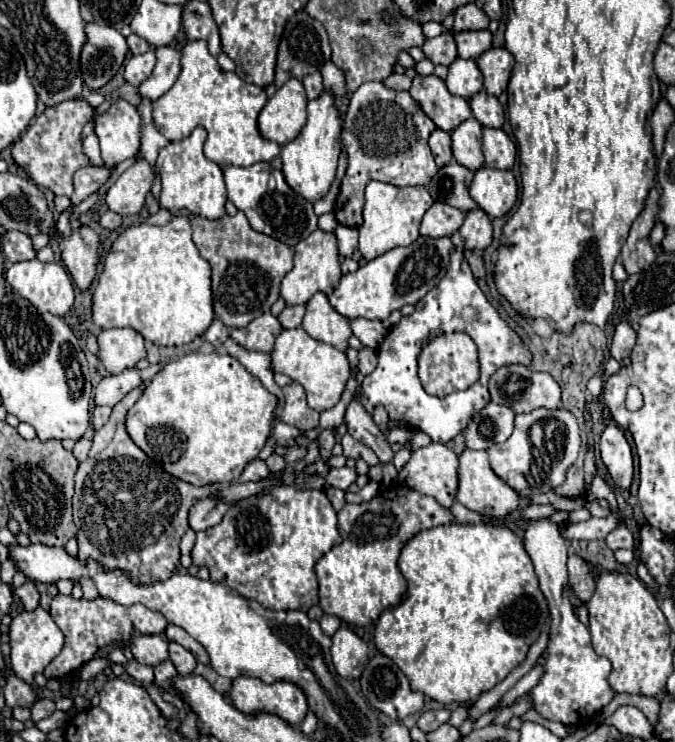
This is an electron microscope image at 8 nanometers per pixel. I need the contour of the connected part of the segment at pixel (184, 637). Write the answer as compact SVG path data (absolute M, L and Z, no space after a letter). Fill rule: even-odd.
M168 624L166 630L164 630L164 634L166 634L166 638L168 638L170 642L178 642L178 644L184 646L186 650L190 650L190 652L196 656L198 662L208 664L208 654L206 654L206 650L204 650L186 630L182 630L182 628L176 626L176 624Z

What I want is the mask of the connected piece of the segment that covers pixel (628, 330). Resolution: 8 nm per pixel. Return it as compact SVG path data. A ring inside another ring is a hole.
M620 322L616 326L616 332L614 332L614 338L612 338L612 346L610 346L612 358L622 362L626 356L632 354L634 344L636 344L636 332L632 330L632 326L628 322Z

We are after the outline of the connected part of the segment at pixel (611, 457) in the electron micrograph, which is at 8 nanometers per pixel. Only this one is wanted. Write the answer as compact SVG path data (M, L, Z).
M608 424L600 438L600 456L616 486L628 490L634 476L632 450L624 432L616 424Z

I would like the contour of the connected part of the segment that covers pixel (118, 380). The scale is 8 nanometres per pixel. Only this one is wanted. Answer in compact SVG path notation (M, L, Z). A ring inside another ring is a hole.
M158 362L158 364L150 364L146 370L132 368L132 370L124 370L122 374L102 378L94 392L96 406L116 406L140 382L152 380L152 376L156 376L156 372L160 372L160 368L164 368L164 364L166 362Z

